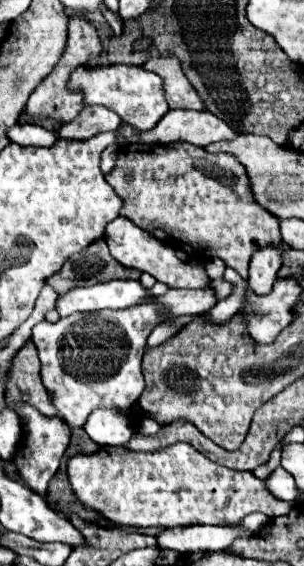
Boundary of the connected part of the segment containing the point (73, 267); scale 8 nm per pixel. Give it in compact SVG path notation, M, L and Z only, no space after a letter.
M98 239L86 251L72 255L64 263L64 267L46 283L52 285L56 293L66 293L68 289L80 285L94 285L98 281L110 279L138 279L140 275L142 273L138 273L136 269L118 265L118 261L110 257L106 241Z

